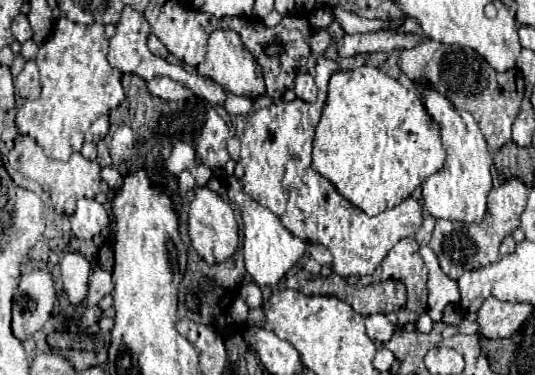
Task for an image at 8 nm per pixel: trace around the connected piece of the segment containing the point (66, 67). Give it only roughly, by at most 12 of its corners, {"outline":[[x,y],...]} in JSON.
{"outline":[[56,22],[20,134],[66,162],[126,98],[104,24]]}

